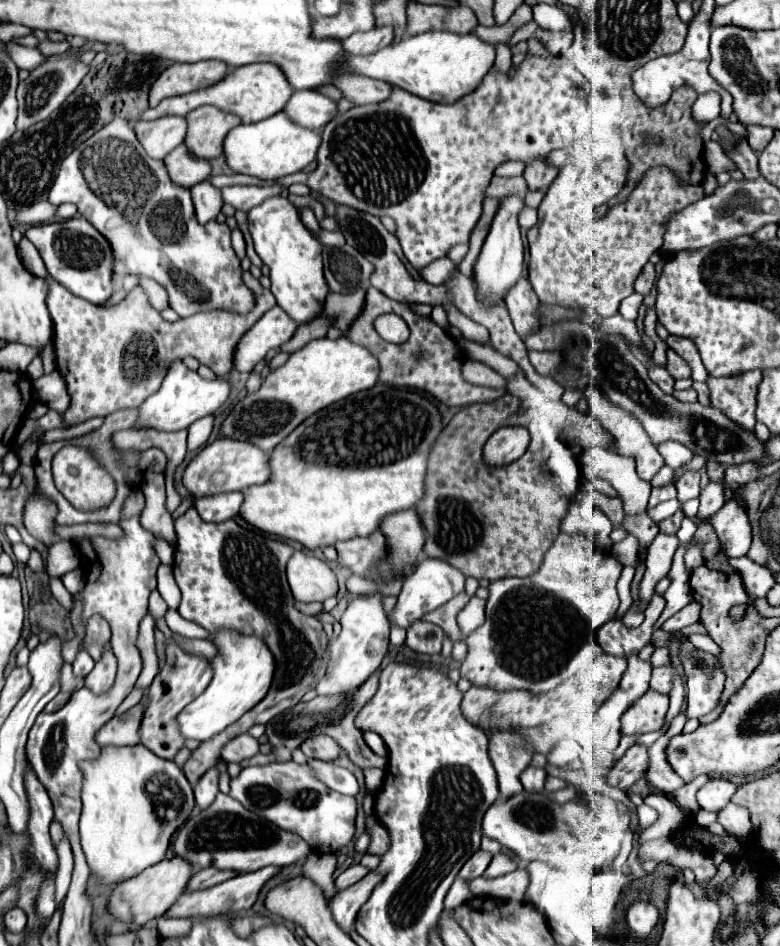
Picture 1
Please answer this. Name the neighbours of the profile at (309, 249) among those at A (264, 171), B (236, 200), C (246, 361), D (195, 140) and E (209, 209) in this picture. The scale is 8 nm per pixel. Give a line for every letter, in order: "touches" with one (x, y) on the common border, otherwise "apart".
A: apart
B: touches (263, 200)
C: touches (289, 314)
D: apart
E: apart

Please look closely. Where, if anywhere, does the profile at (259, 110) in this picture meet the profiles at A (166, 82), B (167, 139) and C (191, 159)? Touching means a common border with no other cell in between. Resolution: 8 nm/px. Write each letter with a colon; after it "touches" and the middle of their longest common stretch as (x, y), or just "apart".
A: touches (192, 91)
B: touches (163, 115)
C: apart

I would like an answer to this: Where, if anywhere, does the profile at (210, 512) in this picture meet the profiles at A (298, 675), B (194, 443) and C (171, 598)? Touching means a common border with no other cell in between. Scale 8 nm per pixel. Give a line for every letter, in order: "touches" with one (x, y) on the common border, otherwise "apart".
A: touches (209, 521)
B: apart
C: apart

